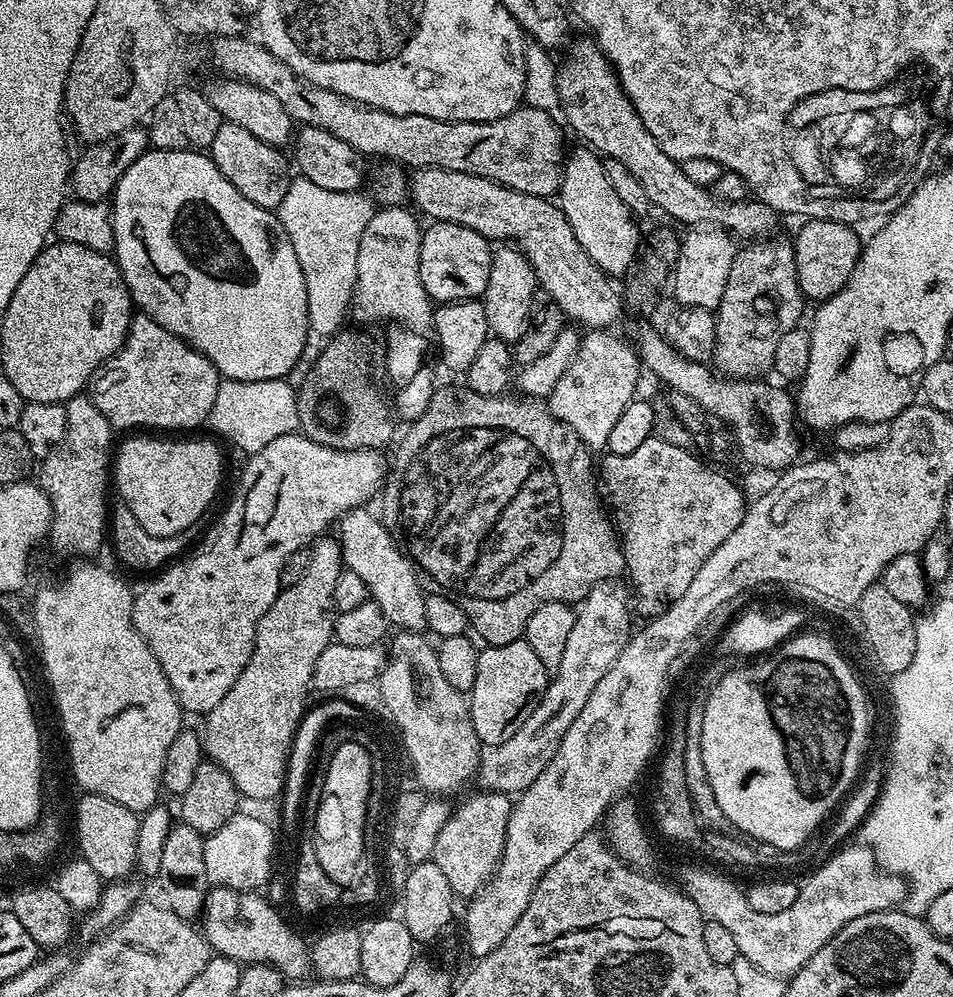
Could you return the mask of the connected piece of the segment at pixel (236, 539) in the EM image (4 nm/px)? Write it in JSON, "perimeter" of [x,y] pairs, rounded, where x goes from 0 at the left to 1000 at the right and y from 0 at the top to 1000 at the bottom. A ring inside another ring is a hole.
{"perimeter":[[[318,435],[288,439],[288,443],[283,443],[283,447],[275,447],[275,451],[263,454],[259,458],[260,466],[257,467],[256,474],[252,477],[252,486],[249,487],[248,494],[244,495],[243,503],[239,506],[239,511],[232,516],[231,523],[219,534],[216,534],[219,550],[214,550],[211,554],[203,553],[200,556],[175,567],[171,573],[156,581],[159,583],[148,594],[144,593],[142,595],[139,604],[141,628],[145,632],[145,636],[149,636],[149,640],[157,648],[162,660],[166,660],[166,664],[183,692],[185,702],[194,715],[210,714],[210,716],[217,716],[220,712],[225,712],[225,708],[229,708],[229,704],[233,704],[233,700],[237,700],[241,688],[246,688],[246,684],[250,684],[250,676],[254,676],[254,672],[262,660],[264,646],[269,642],[271,624],[275,620],[275,616],[279,616],[279,612],[283,612],[288,600],[294,595],[294,577],[296,576],[298,562],[315,550],[323,550],[333,540],[339,539],[343,535],[340,533],[344,529],[347,531],[350,524],[356,523],[361,515],[368,513],[370,510],[383,509],[386,506],[385,502],[393,493],[396,496],[400,492],[405,480],[405,461],[403,465],[403,461],[399,457],[402,456],[398,452],[388,449],[381,449],[375,453],[360,453],[354,449],[338,447]]]}

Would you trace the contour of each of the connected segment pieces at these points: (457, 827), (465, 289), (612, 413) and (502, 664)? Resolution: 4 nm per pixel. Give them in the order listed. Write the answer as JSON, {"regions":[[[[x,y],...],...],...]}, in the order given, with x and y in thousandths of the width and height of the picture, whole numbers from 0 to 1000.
{"regions":[[[[501,793],[501,798],[495,798],[483,811],[475,813],[470,819],[468,828],[460,837],[460,845],[455,845],[452,866],[464,873],[464,878],[472,884],[475,896],[480,900],[486,901],[498,900],[499,896],[507,893],[516,882],[520,875],[520,870],[525,868],[525,862],[529,856],[529,846],[531,845],[531,828],[535,824],[533,815],[536,813],[534,799],[527,797],[525,794]]],[[[463,221],[450,224],[441,238],[441,278],[447,295],[459,306],[504,301],[510,291],[510,283],[514,283],[516,255],[514,242],[493,231],[493,227]]],[[[617,331],[612,334],[609,350],[598,363],[594,375],[586,379],[586,387],[573,398],[573,408],[581,419],[586,419],[591,425],[596,425],[604,432],[607,439],[617,448],[618,451],[637,450],[640,431],[648,424],[653,411],[668,396],[667,384],[672,381],[674,366],[667,355],[666,348],[659,345],[647,334],[642,331]]],[[[547,640],[531,648],[509,649],[502,660],[502,680],[497,680],[491,702],[497,736],[502,736],[505,747],[526,746],[536,740],[567,707],[576,681],[577,675],[569,668],[565,656],[556,652],[553,642]]]]}

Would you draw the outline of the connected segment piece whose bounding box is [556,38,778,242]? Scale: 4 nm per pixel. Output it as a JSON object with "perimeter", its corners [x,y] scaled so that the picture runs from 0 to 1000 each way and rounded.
{"perimeter":[[[624,39],[604,40],[596,52],[592,64],[587,65],[583,85],[588,95],[587,111],[592,112],[596,124],[610,136],[616,147],[624,150],[631,157],[647,160],[669,179],[674,191],[678,191],[678,199],[685,210],[694,209],[701,217],[706,217],[718,227],[750,227],[763,231],[769,238],[781,243],[789,243],[802,239],[816,221],[815,214],[805,209],[799,201],[782,199],[770,203],[754,201],[744,190],[728,187],[724,179],[720,179],[717,168],[705,160],[686,142],[686,134],[678,130],[674,118],[669,118],[669,110],[655,93],[646,70],[634,56]]]}

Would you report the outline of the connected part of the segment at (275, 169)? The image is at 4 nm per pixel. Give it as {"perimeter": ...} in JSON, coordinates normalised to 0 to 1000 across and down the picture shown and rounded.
{"perimeter":[[[235,123],[229,126],[229,135],[220,149],[220,155],[229,171],[248,188],[262,203],[276,209],[293,210],[296,199],[300,199],[300,191],[304,174],[298,161],[299,153],[295,149],[275,142],[275,138],[267,138],[262,130],[254,130],[249,124]]]}

